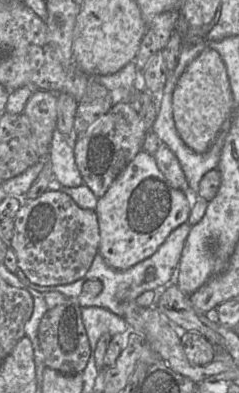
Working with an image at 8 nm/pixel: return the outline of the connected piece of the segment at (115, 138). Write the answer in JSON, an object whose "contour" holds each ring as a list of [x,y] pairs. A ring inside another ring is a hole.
{"contour":[[[118,102],[82,135],[77,135],[73,146],[75,162],[84,184],[97,198],[107,192],[118,175],[143,150],[147,132],[137,111],[129,103]]]}

